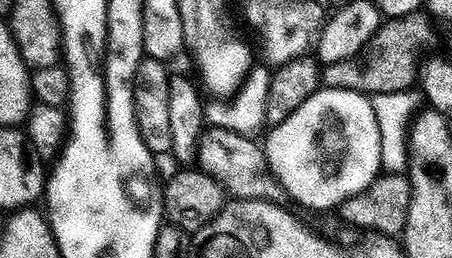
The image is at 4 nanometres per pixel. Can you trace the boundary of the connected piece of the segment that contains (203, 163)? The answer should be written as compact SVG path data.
M209 127L203 133L198 145L198 164L202 171L215 179L221 185L225 193L229 197L238 200L266 200L269 202L280 202L285 199L286 193L280 187L280 183L276 181L275 176L272 175L272 169L268 166L268 153L263 147L260 148L252 140L247 140L244 136L239 136L239 131L228 130L226 132L222 128Z

